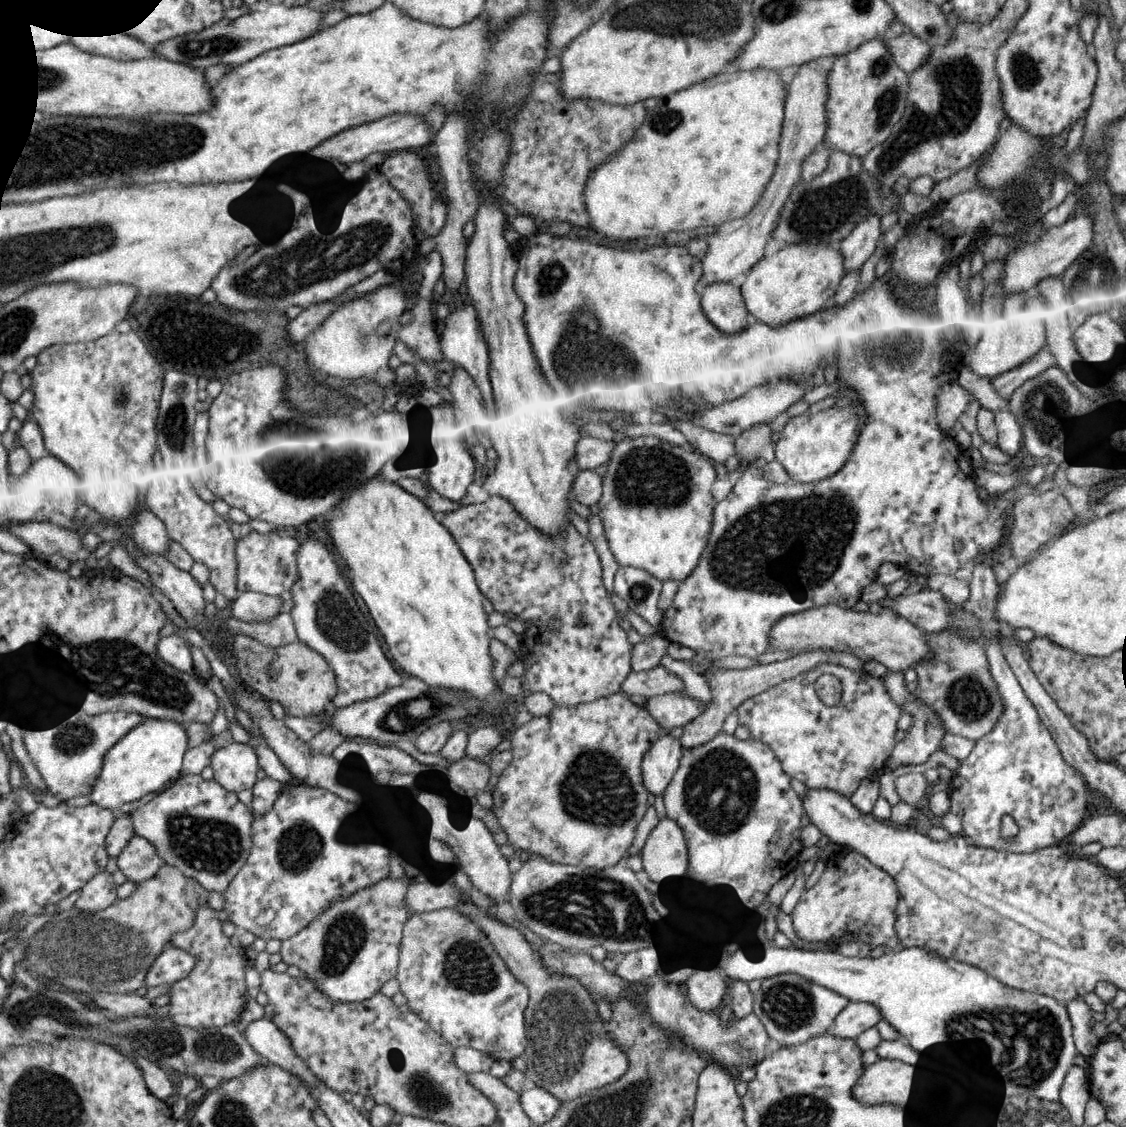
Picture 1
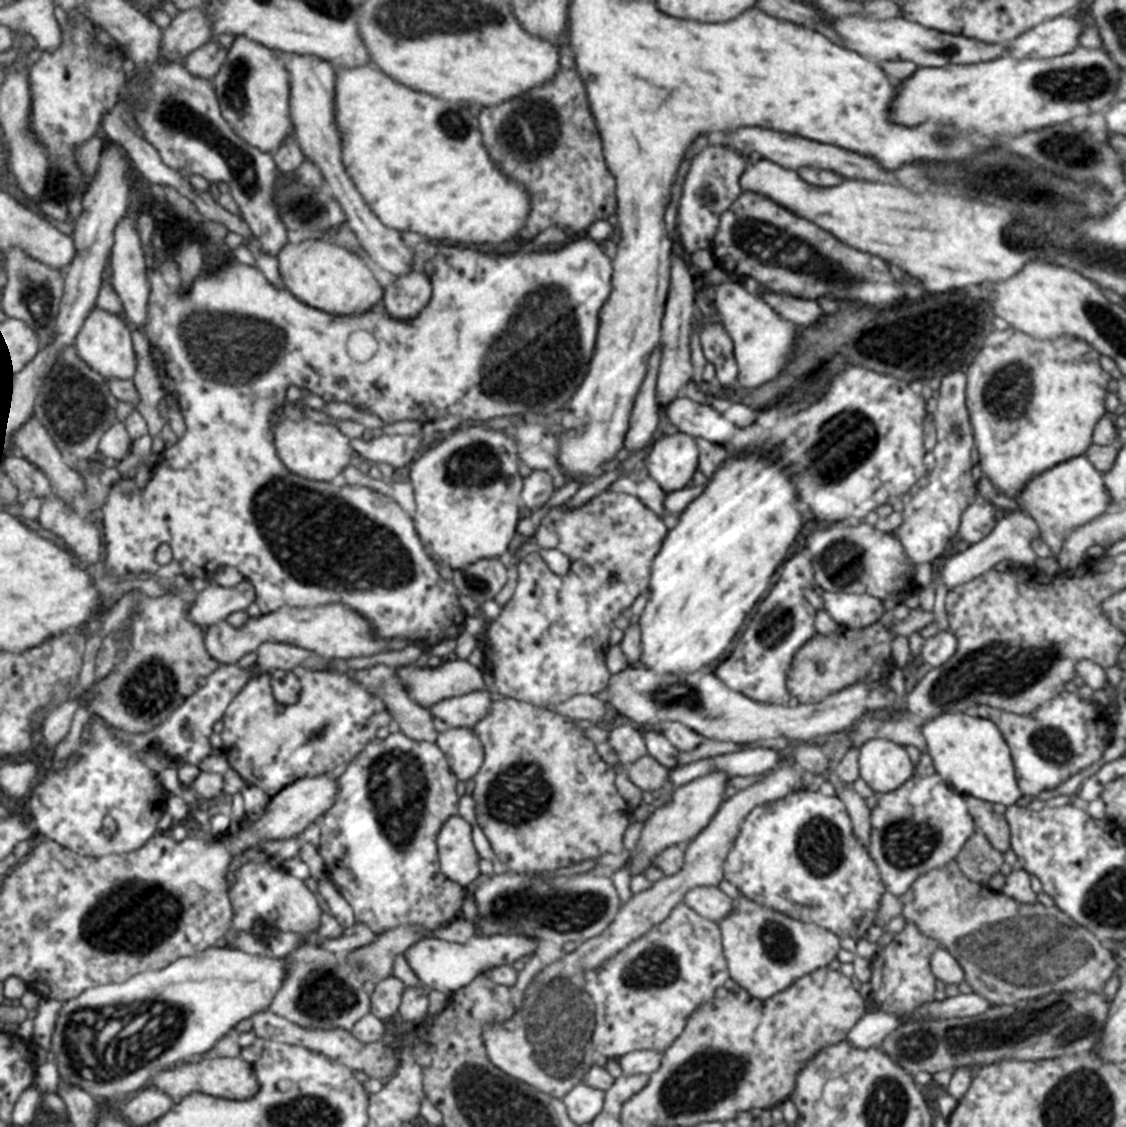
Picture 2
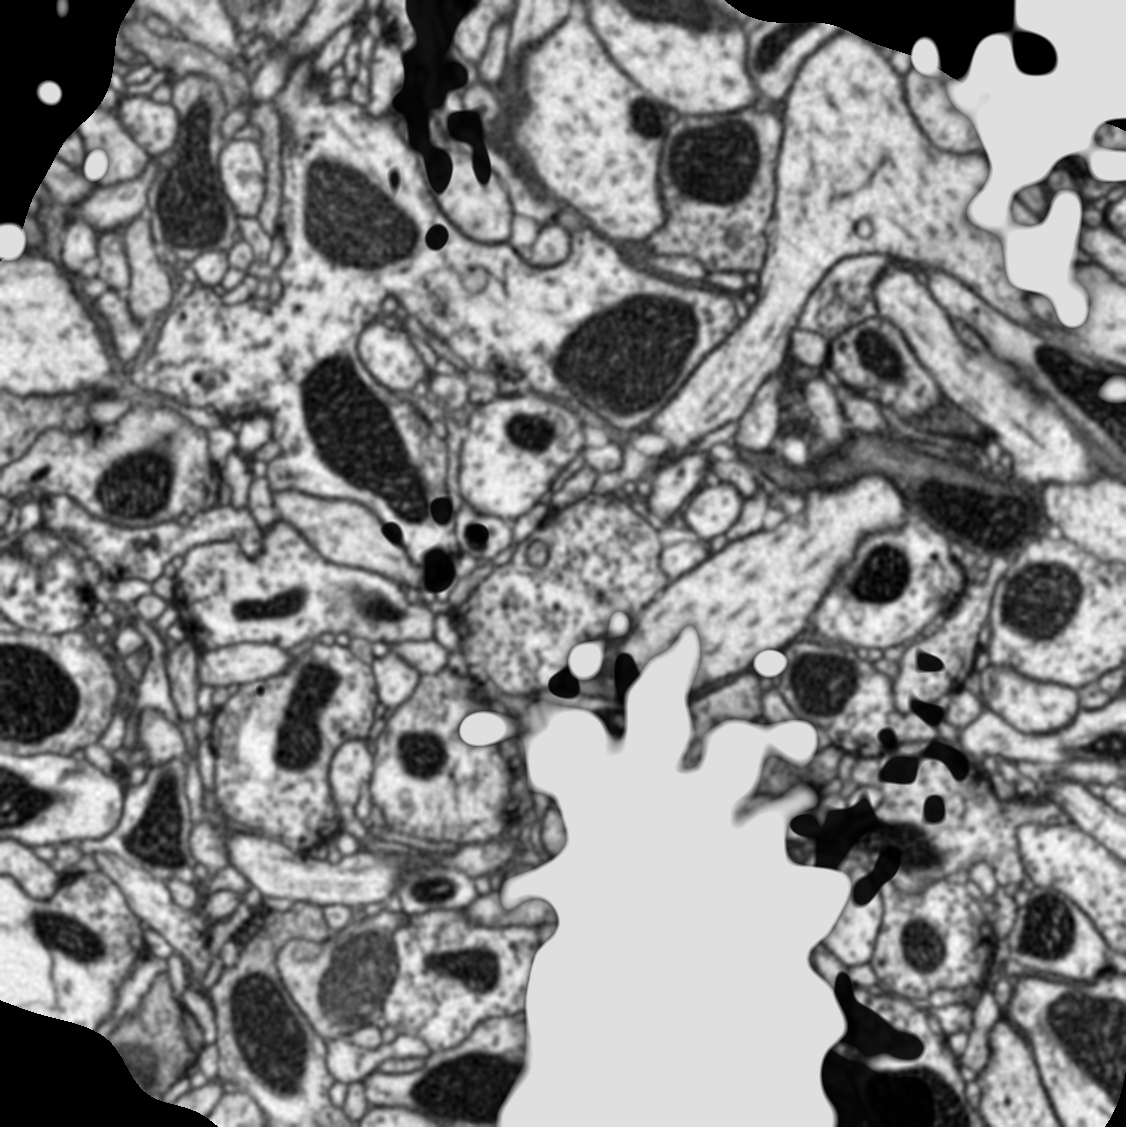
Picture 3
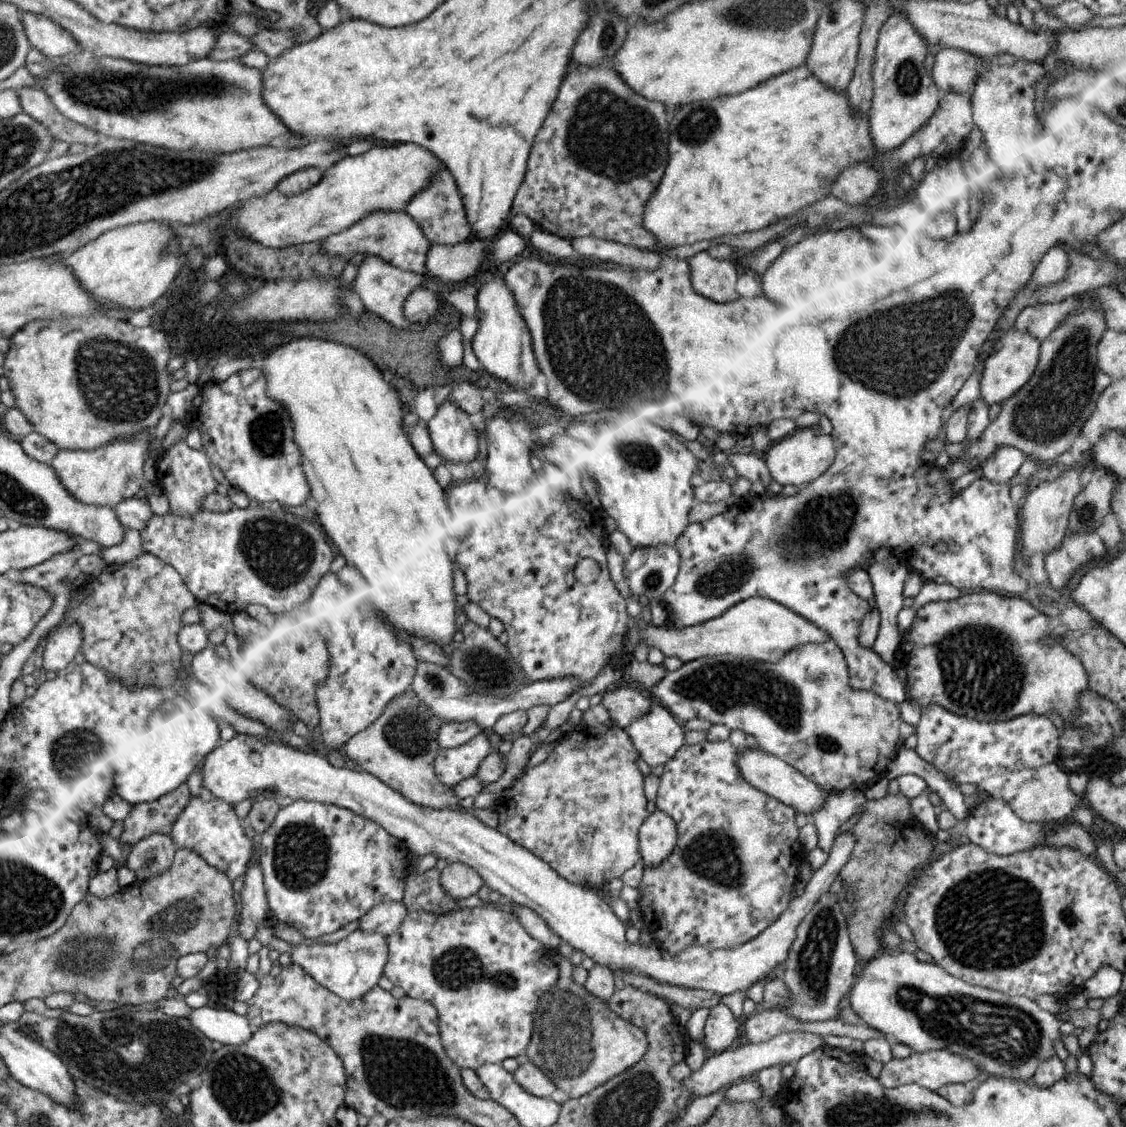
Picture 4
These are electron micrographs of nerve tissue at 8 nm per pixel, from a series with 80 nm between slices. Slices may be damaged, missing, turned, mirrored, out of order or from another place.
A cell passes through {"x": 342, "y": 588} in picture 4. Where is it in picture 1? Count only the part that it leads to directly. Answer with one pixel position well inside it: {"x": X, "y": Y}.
{"x": 253, "y": 608}

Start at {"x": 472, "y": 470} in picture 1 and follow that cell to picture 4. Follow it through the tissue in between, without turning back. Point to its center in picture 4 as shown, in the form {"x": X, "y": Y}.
{"x": 454, "y": 436}

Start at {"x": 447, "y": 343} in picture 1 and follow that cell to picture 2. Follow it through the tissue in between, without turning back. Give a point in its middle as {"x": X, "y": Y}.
{"x": 644, "y": 420}

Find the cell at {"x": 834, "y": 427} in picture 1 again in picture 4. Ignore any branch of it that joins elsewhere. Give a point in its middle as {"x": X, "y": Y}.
{"x": 800, "y": 458}

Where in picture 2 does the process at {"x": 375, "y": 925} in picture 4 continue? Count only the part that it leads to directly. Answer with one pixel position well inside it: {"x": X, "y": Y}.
{"x": 710, "y": 903}

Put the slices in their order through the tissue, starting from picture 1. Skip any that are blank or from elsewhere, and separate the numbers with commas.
1, 2, 3, 4

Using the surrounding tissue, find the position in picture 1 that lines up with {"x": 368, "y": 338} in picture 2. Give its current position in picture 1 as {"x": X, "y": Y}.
{"x": 763, "y": 338}

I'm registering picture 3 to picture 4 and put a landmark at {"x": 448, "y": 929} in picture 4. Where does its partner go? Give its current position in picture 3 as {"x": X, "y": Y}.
{"x": 504, "y": 937}

